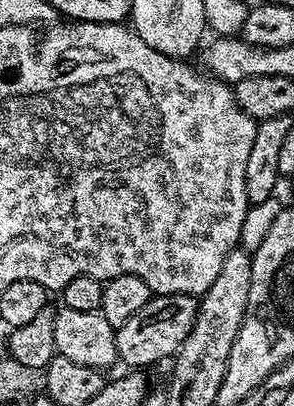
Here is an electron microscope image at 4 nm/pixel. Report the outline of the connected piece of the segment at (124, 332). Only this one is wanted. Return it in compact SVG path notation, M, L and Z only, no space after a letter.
M159 294L150 297L149 302L143 304L143 308L139 308L139 312L135 312L135 316L131 316L131 320L116 327L115 348L118 359L122 363L125 361L129 365L126 367L129 368L145 368L141 366L153 366L156 362L163 361L164 358L172 359L183 344L183 340L187 340L187 332L191 332L191 328L195 324L197 303L198 299L191 294Z

